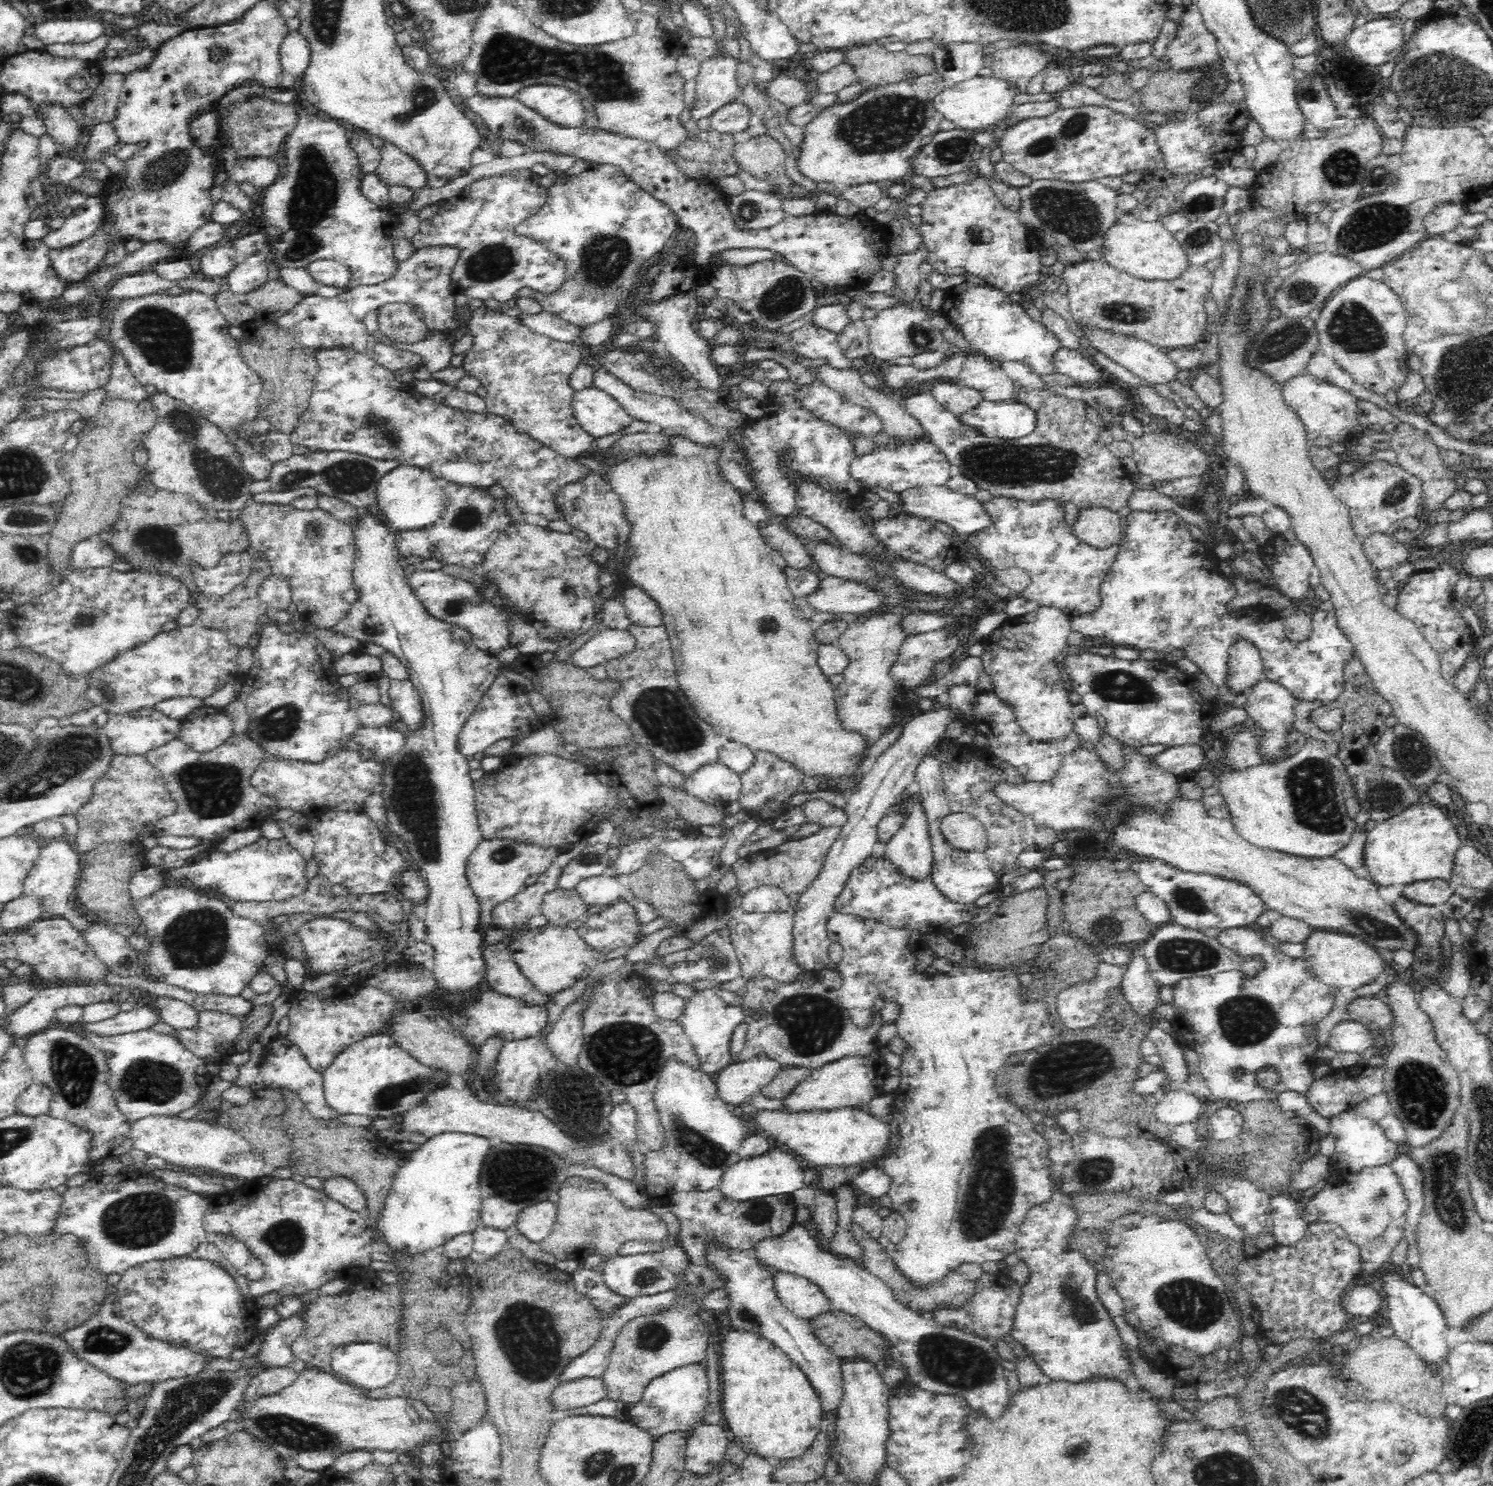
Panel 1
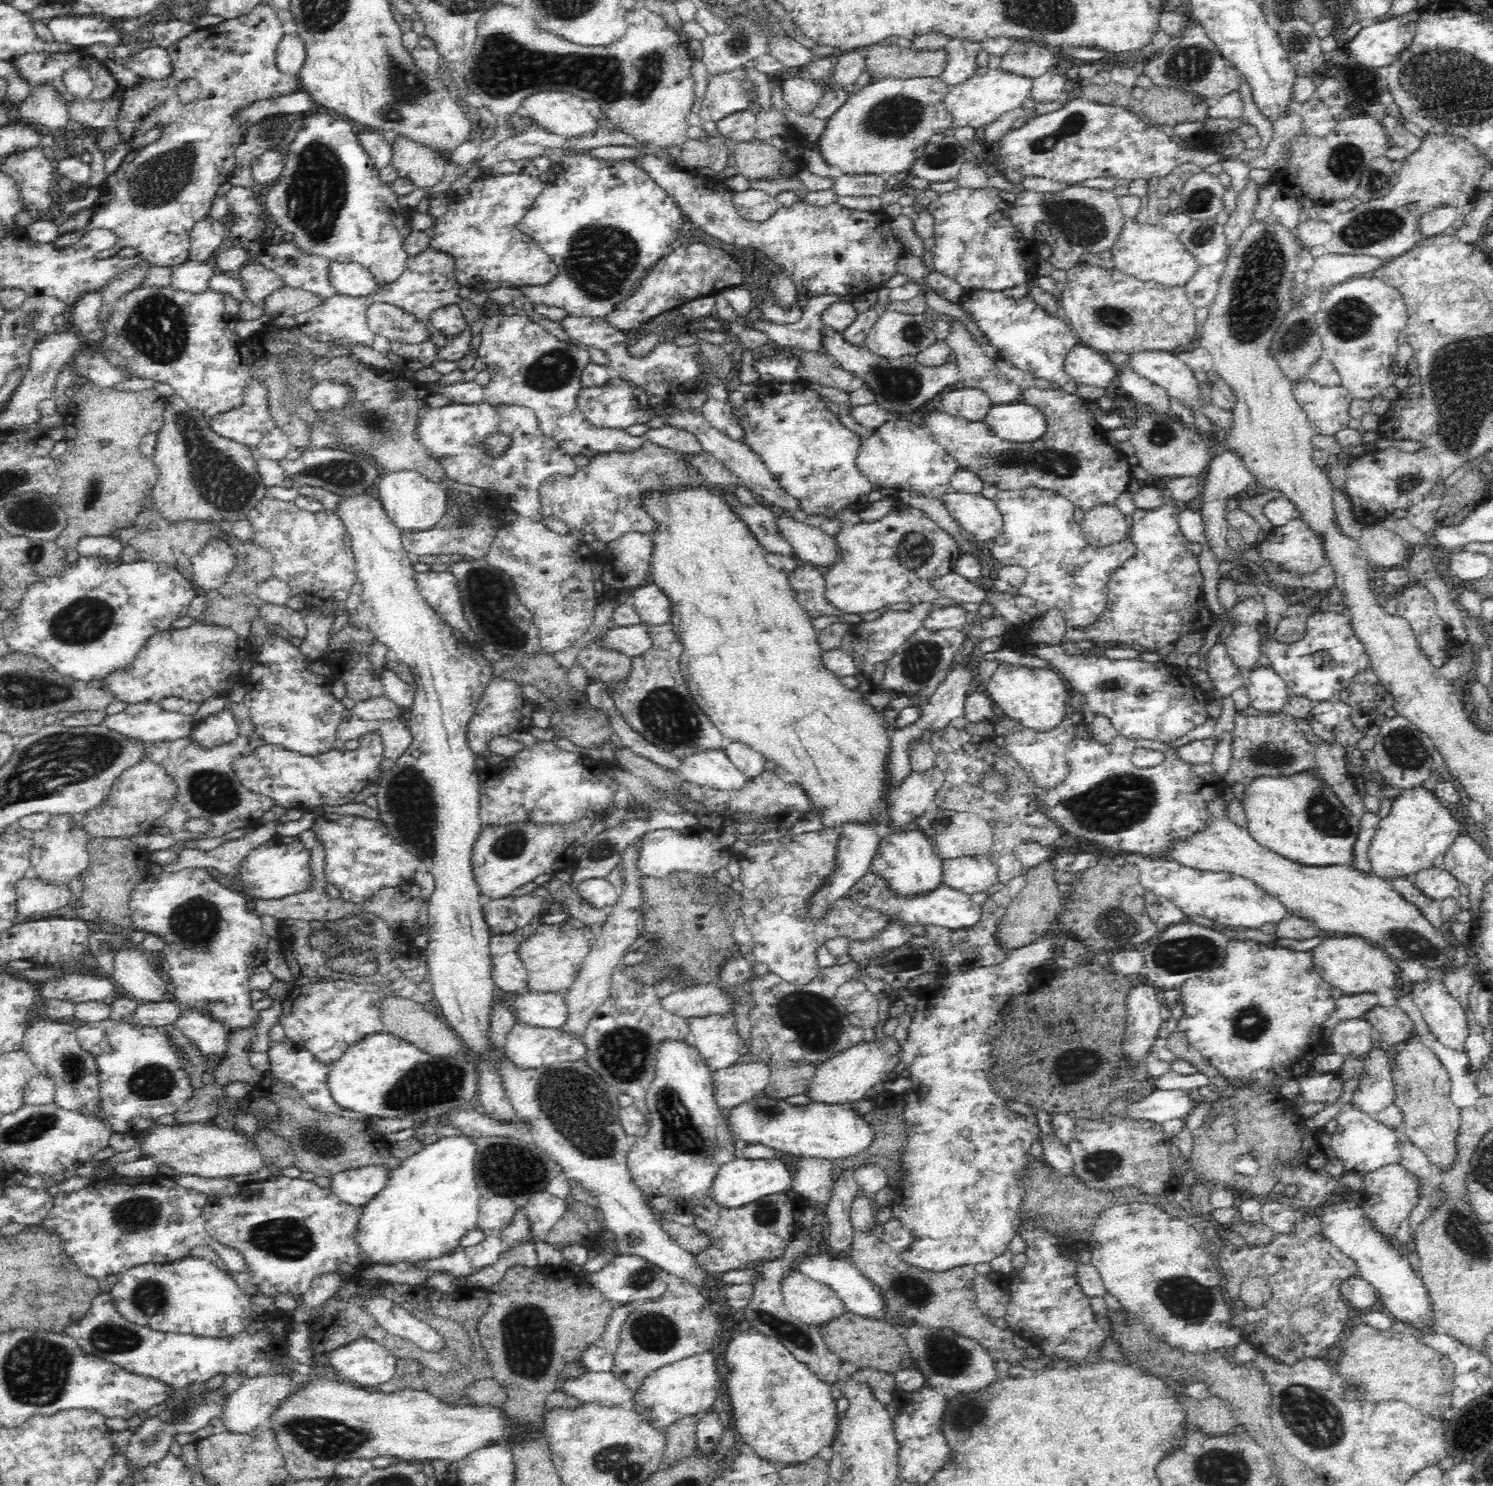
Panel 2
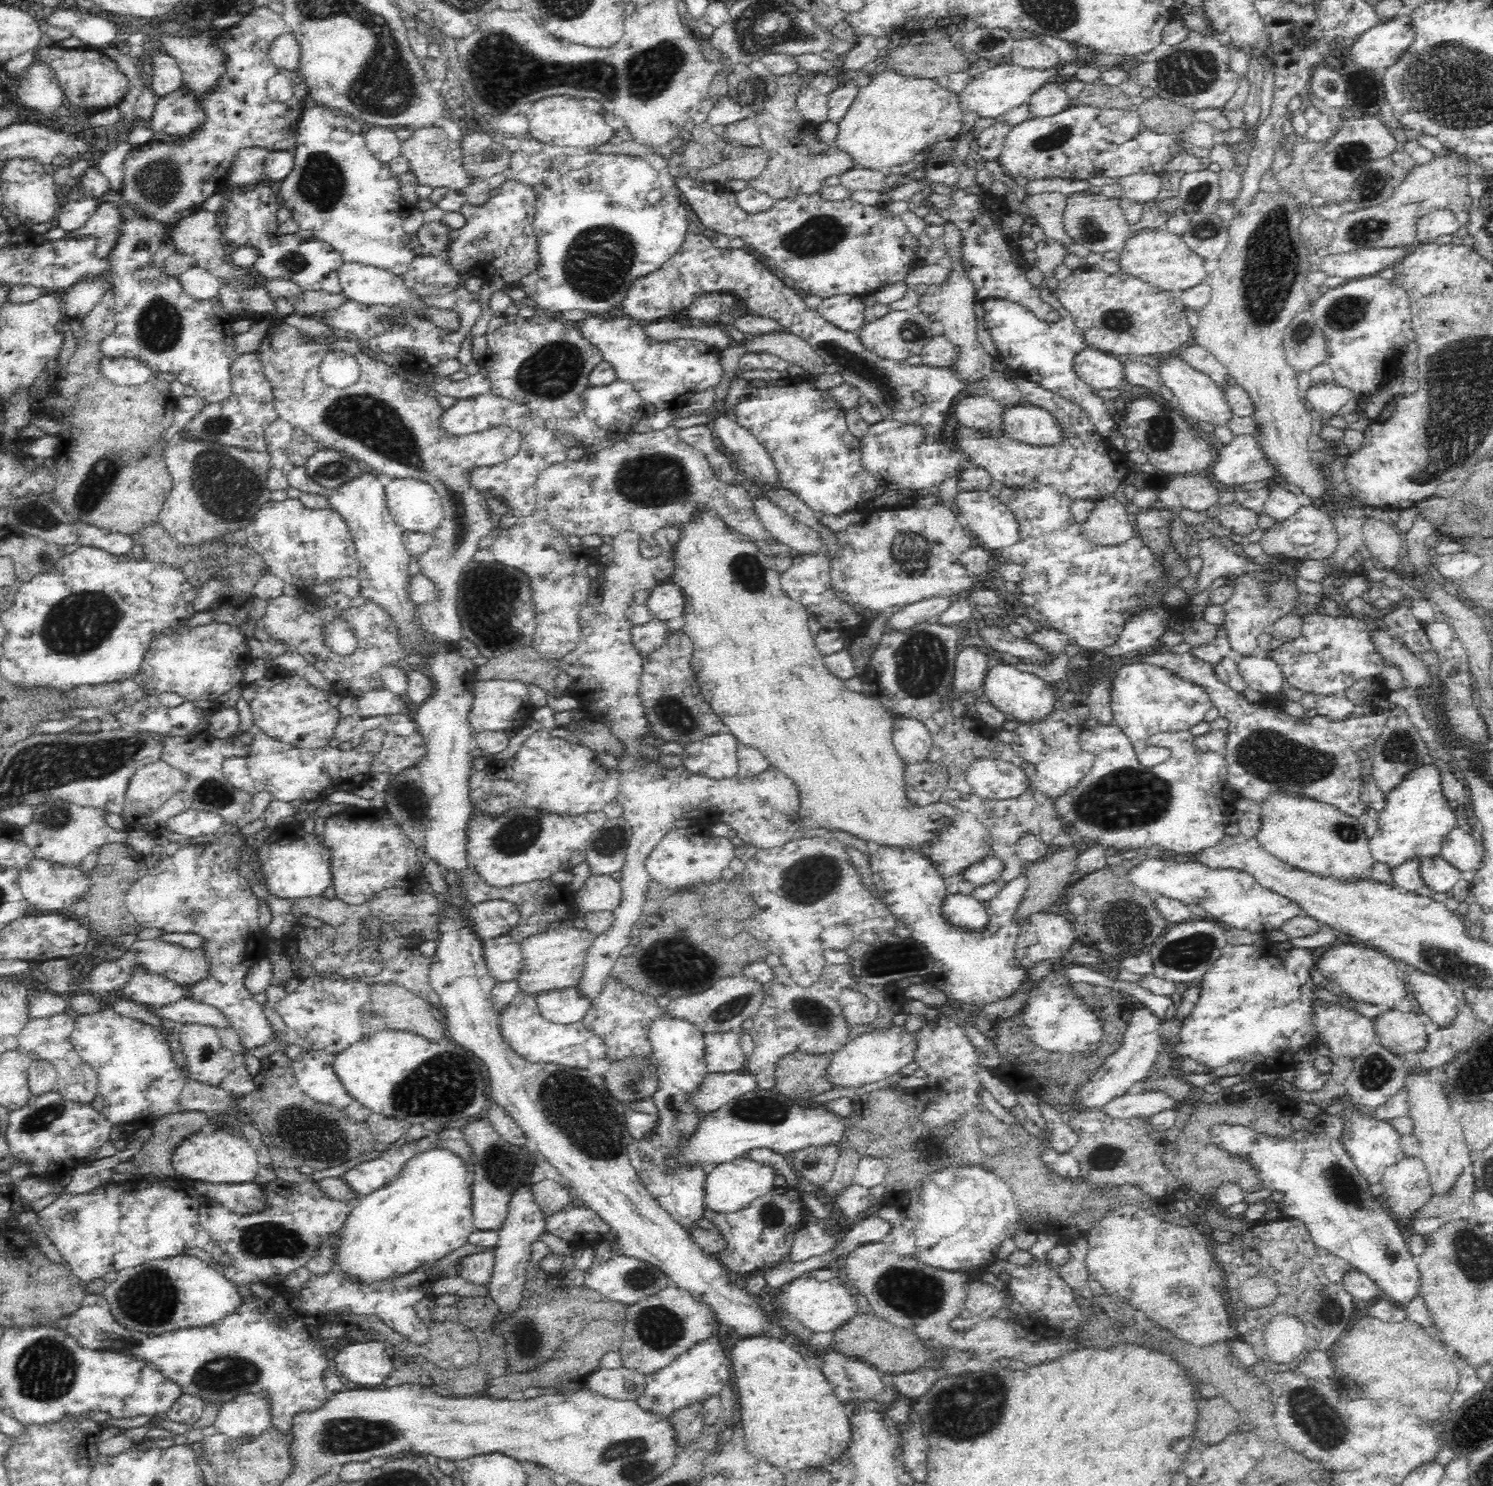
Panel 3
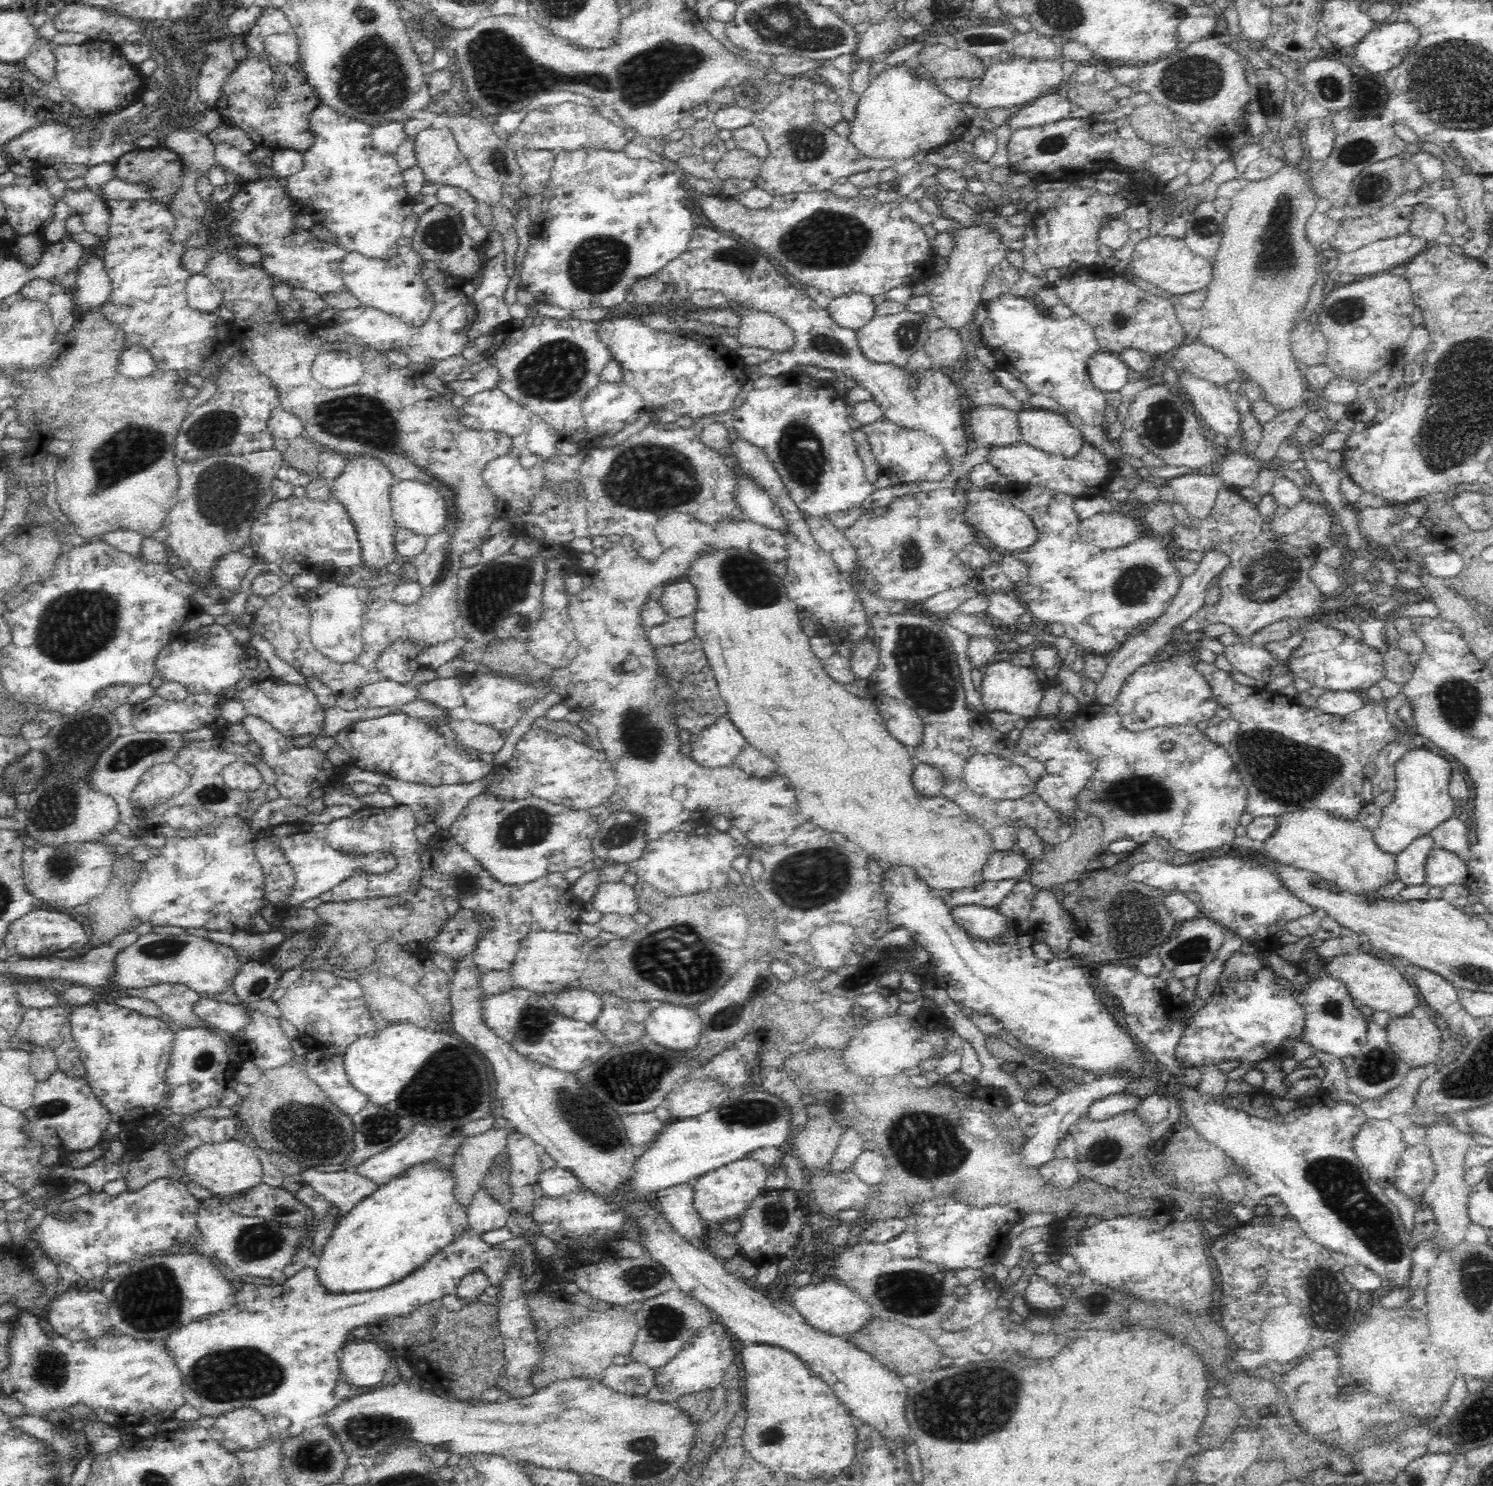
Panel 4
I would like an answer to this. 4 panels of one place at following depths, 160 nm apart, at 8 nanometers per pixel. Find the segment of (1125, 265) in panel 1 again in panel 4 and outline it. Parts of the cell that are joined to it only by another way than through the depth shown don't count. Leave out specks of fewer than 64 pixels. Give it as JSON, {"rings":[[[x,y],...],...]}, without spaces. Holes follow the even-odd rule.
{"rings":[[[1158,234],[1138,242],[1130,263],[1133,274],[1150,282],[1156,288],[1162,288],[1164,292],[1176,294],[1176,296],[1207,290],[1210,282],[1214,280],[1212,259],[1197,255],[1190,250],[1184,239],[1175,239],[1170,236],[1162,237]]]}

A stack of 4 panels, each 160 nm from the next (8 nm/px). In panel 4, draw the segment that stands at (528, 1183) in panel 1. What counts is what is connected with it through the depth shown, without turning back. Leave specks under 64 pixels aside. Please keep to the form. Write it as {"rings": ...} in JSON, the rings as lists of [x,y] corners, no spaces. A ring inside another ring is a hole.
{"rings":[[[481,1186],[465,1209],[469,1228],[481,1234],[506,1226],[506,1218],[509,1216],[509,1211],[504,1208],[504,1203],[488,1196]]]}

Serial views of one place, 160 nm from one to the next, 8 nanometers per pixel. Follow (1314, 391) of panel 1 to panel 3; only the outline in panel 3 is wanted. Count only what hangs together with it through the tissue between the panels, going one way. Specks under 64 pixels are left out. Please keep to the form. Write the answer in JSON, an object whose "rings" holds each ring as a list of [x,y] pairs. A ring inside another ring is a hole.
{"rings":[[[1335,381],[1326,384],[1312,384],[1305,395],[1306,401],[1310,403],[1312,410],[1320,413],[1324,425],[1328,425],[1333,417],[1339,416],[1339,410],[1355,395],[1344,386]]]}

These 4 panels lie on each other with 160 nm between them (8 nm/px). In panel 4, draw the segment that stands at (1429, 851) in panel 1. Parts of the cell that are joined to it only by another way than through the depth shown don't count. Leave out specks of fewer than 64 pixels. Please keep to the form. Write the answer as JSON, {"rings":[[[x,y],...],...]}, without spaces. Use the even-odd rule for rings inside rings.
{"rings":[[[1426,746],[1410,747],[1395,762],[1394,800],[1383,809],[1382,820],[1374,832],[1376,845],[1383,851],[1398,855],[1422,834],[1430,834],[1437,824],[1454,814],[1455,798],[1450,795],[1449,784],[1452,764],[1426,749]]]}

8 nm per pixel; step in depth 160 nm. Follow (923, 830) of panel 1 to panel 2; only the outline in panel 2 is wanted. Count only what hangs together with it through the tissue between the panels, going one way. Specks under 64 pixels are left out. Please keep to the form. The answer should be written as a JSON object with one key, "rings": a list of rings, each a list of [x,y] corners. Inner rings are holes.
{"rings":[[[920,831],[906,834],[889,834],[880,839],[877,852],[866,870],[866,874],[877,875],[887,883],[887,890],[900,899],[928,895],[943,886],[943,862],[934,855],[930,841]]]}

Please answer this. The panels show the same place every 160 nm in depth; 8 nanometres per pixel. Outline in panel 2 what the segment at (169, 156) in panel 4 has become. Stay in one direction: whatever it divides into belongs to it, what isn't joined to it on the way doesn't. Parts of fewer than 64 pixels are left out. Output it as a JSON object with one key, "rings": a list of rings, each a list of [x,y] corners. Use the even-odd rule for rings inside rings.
{"rings":[[[258,3],[254,10],[236,19],[225,20],[217,26],[208,26],[184,36],[167,47],[172,59],[172,74],[166,80],[142,78],[139,84],[124,89],[124,100],[121,103],[120,133],[122,140],[144,134],[154,127],[164,127],[162,136],[156,142],[133,148],[126,156],[120,169],[112,176],[106,176],[98,187],[100,196],[92,205],[91,219],[74,232],[61,234],[52,240],[55,248],[66,248],[78,242],[82,236],[94,228],[103,228],[116,233],[117,240],[110,248],[98,254],[100,257],[111,257],[119,248],[136,247],[141,250],[141,258],[151,265],[172,266],[188,261],[189,232],[192,225],[209,215],[212,200],[218,188],[229,182],[235,168],[236,148],[244,143],[248,128],[242,127],[238,114],[260,100],[274,100],[280,96],[290,96],[302,90],[297,75],[280,72],[275,63],[275,52],[280,39],[285,35],[278,11],[271,3]],[[194,78],[200,84],[200,94],[194,102],[182,104],[178,98],[178,84]]]}

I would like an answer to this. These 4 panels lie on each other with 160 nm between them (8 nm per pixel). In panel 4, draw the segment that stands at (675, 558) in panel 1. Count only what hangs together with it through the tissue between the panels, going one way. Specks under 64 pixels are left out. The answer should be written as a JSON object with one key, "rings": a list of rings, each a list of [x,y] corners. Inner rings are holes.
{"rings":[[[737,549],[720,550],[720,552],[708,552],[708,555],[702,556],[696,560],[686,572],[685,579],[694,583],[698,591],[698,610],[694,612],[694,623],[696,623],[696,635],[702,639],[706,657],[716,670],[714,677],[718,676],[718,686],[722,691],[722,698],[728,702],[728,717],[738,730],[752,744],[756,750],[762,754],[770,756],[776,762],[778,774],[786,776],[790,784],[794,787],[797,797],[798,813],[804,818],[804,823],[812,823],[828,832],[842,833],[846,840],[856,844],[860,850],[864,850],[868,857],[876,860],[883,869],[894,869],[896,866],[908,866],[916,874],[916,881],[923,882],[928,888],[933,890],[964,890],[966,888],[978,888],[984,885],[985,877],[983,871],[986,862],[995,852],[993,837],[988,833],[980,823],[974,820],[968,813],[964,812],[956,802],[942,795],[924,796],[916,791],[912,782],[912,774],[916,768],[912,764],[910,748],[900,743],[888,732],[886,723],[874,703],[866,698],[852,695],[846,691],[846,687],[838,684],[833,678],[830,678],[824,670],[822,661],[816,658],[811,649],[808,636],[803,632],[800,624],[802,616],[797,611],[796,604],[787,597],[786,587],[783,579],[777,576],[775,563],[767,562],[758,555],[748,552],[739,552]]]}

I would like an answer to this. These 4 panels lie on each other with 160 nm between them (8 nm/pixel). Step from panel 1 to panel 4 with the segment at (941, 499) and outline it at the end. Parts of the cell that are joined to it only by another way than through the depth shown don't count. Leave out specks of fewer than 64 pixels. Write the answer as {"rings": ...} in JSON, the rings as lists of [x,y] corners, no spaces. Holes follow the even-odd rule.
{"rings":[[[967,485],[965,488],[968,496],[966,518],[974,530],[981,530],[986,537],[998,548],[1010,553],[1026,552],[1038,540],[1038,529],[1032,517],[1021,509],[1015,508],[1008,499],[1006,492],[994,492],[990,487],[986,489],[974,488]]]}

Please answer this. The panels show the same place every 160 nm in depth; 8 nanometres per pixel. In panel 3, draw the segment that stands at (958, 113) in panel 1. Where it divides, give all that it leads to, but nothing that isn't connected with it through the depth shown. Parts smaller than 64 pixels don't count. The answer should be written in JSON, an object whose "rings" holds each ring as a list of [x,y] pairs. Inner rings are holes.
{"rings":[[[994,62],[986,71],[974,71],[968,86],[958,94],[962,112],[975,112],[982,118],[1001,118],[1008,110],[1028,103],[1030,97],[1044,84],[1055,82],[1060,74],[1062,74],[1062,63],[1047,69],[1037,69],[1014,63]]]}

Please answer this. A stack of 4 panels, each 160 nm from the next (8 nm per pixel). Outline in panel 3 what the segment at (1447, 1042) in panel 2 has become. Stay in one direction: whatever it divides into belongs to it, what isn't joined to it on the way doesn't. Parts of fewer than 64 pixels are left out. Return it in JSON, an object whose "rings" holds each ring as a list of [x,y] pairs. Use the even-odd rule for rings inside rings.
{"rings":[[[1418,970],[1405,977],[1416,1002],[1432,1022],[1439,1027],[1452,1022],[1457,1013],[1458,999],[1448,983],[1442,978]]]}

